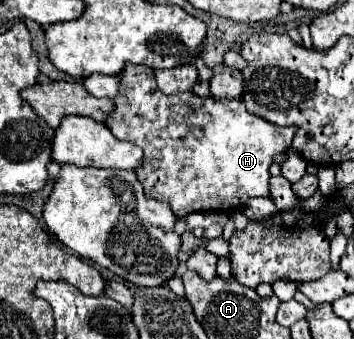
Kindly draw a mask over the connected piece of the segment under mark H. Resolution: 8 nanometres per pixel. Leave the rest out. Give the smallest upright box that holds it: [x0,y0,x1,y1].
[106,65,296,217]

